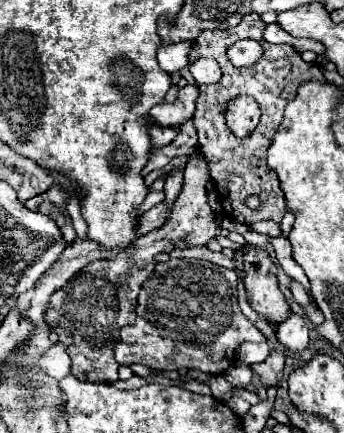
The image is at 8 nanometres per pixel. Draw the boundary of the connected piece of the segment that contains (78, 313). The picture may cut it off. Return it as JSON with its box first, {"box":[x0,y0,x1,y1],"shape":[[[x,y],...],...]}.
{"box":[48,152,218,382],"shape":[[[202,152],[188,156],[184,168],[184,186],[172,204],[166,224],[154,232],[148,232],[136,240],[132,250],[122,250],[112,260],[96,260],[76,274],[50,298],[48,322],[58,334],[58,342],[64,344],[70,360],[72,374],[84,382],[116,382],[118,362],[114,360],[114,346],[124,326],[136,322],[136,296],[142,282],[154,272],[156,256],[172,252],[174,248],[206,246],[218,230],[214,222],[214,210],[208,204],[206,182],[210,180],[210,168]]]}

